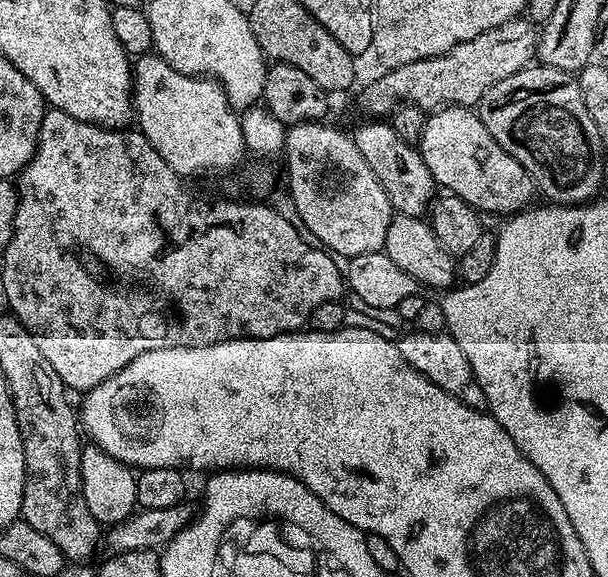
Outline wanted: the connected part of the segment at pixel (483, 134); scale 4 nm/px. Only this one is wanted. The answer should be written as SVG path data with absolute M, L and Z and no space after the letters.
M447 105L445 109L433 110L426 118L416 148L424 163L428 163L435 182L441 188L443 185L447 194L467 201L475 211L513 215L535 200L536 186L529 171L492 139L473 108Z

